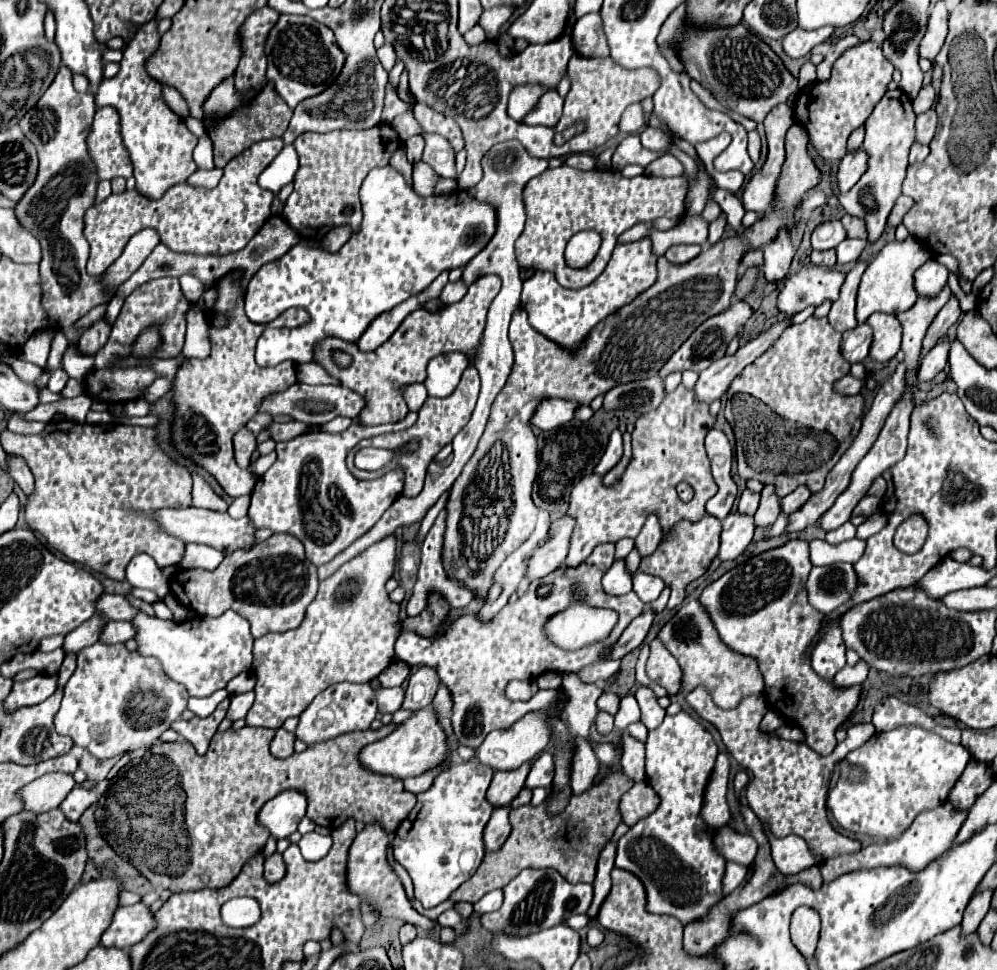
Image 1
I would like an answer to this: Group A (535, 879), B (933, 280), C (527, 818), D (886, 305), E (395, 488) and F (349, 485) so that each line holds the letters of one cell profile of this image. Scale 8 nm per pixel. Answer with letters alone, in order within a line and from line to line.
A
B
C
D
E F

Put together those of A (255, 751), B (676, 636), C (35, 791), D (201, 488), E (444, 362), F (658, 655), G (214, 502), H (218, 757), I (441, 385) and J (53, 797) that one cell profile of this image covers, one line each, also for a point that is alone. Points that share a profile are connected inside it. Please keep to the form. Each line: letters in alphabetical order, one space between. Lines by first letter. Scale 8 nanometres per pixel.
A H
B
C J
D G
E I
F

